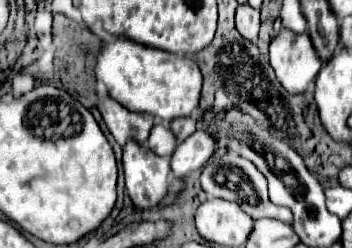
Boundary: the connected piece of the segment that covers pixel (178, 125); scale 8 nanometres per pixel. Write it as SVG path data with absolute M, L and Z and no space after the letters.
M193 116L178 117L178 121L170 121L170 127L176 133L177 144L180 144L196 131L196 120Z

